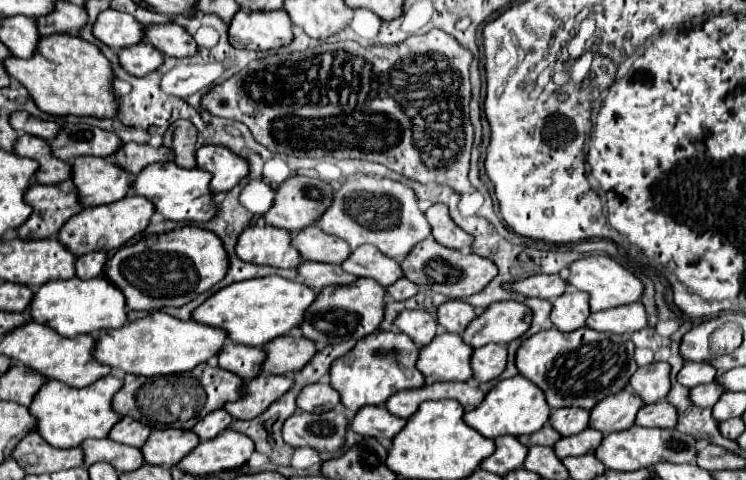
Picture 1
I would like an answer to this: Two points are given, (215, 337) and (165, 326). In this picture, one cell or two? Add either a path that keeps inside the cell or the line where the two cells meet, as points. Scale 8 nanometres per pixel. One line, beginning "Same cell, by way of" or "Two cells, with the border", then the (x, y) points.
Same cell, by way of (190, 332)

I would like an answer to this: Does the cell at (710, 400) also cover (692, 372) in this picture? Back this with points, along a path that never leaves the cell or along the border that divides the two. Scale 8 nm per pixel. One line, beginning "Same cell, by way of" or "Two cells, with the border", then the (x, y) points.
Two cells, with the border (690, 390), (693, 387), (697, 387), (697, 385), (711, 383), (711, 381), (716, 380)

